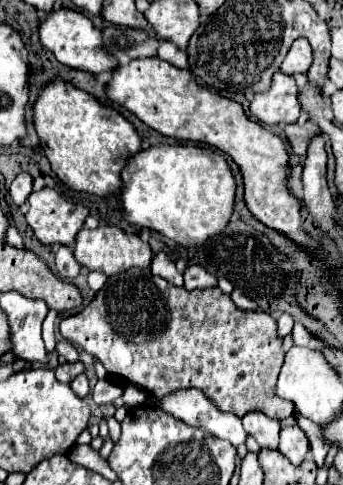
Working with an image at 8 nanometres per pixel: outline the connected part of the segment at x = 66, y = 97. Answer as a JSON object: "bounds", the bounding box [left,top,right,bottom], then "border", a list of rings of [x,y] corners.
{"bounds":[33,77,141,197],"border":[[[61,77],[51,79],[43,91],[39,93],[35,105],[33,105],[33,123],[35,131],[39,135],[39,141],[43,145],[43,151],[51,163],[51,169],[55,175],[71,189],[83,191],[83,193],[93,193],[97,197],[105,197],[113,193],[115,189],[121,187],[121,169],[127,163],[127,157],[135,155],[141,151],[141,139],[133,125],[121,117],[111,107],[101,105],[93,95],[73,87],[69,81],[63,81]]]}

